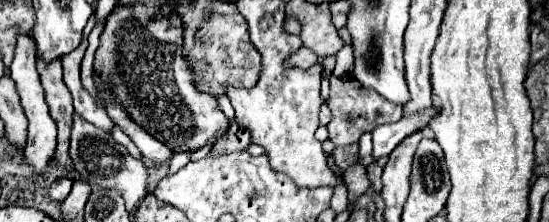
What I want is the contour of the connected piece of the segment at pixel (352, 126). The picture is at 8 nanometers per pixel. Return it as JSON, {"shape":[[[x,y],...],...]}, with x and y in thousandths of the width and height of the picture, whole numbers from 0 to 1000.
{"shape":[[[601,351],[601,441],[594,459],[605,495],[605,550],[597,559],[601,631],[612,658],[634,658],[645,640],[656,640],[656,613],[667,595],[678,595],[685,568],[721,550],[732,532],[732,495],[696,441],[685,405],[663,396],[652,360],[619,360],[619,351]]]}

